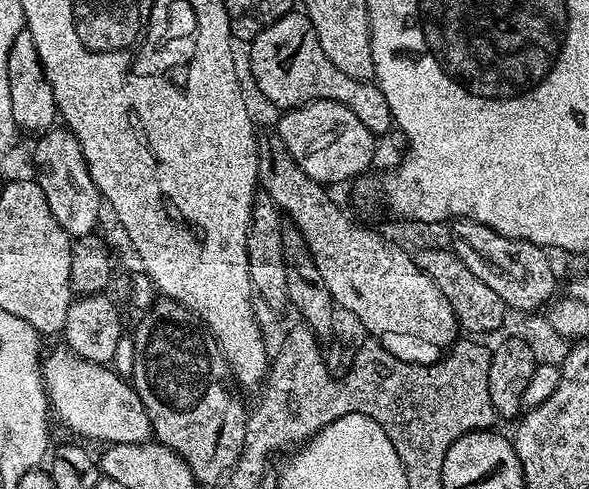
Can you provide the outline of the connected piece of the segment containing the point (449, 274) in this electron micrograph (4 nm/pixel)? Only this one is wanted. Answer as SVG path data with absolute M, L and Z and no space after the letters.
M426 248L414 252L412 257L416 266L437 284L445 299L452 304L459 327L463 331L468 330L474 333L471 335L482 336L478 334L488 334L501 328L506 314L508 315L508 307L496 292L492 291L492 288L471 272L468 266L454 254L453 249Z

